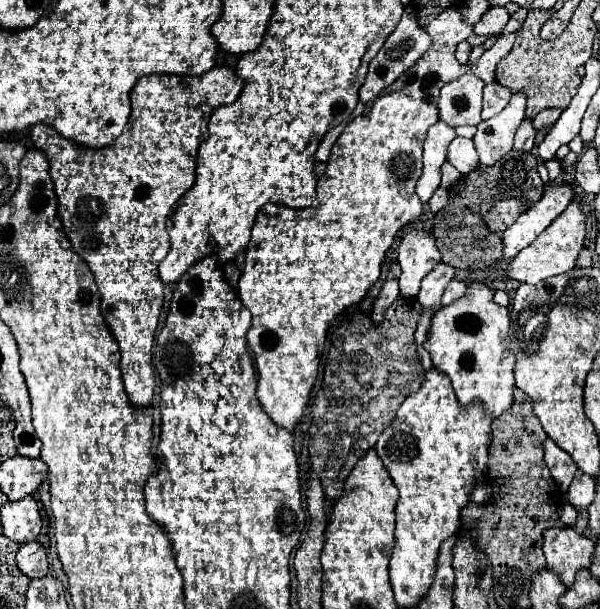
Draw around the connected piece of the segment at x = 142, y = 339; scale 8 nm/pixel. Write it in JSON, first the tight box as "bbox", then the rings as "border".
{"bbox":[31,67,243,409],"border":[[[213,67],[211,71],[207,71],[205,75],[201,77],[177,77],[177,75],[147,75],[147,77],[141,77],[137,81],[137,85],[133,87],[131,91],[131,115],[129,115],[129,121],[125,125],[125,131],[121,133],[121,137],[117,137],[113,141],[111,147],[105,147],[105,149],[87,149],[87,147],[81,147],[81,145],[75,145],[73,141],[67,141],[63,139],[53,127],[47,127],[47,125],[35,125],[31,129],[31,139],[33,139],[33,145],[35,149],[43,151],[49,159],[49,175],[53,179],[53,185],[55,185],[55,195],[57,195],[57,201],[59,201],[59,207],[57,207],[57,215],[63,223],[63,231],[65,235],[69,237],[75,253],[89,265],[89,269],[93,271],[95,275],[95,283],[101,291],[101,315],[107,323],[107,327],[111,329],[113,337],[117,339],[119,343],[119,349],[121,349],[121,377],[123,377],[123,383],[125,383],[125,391],[127,391],[127,397],[129,401],[133,403],[135,409],[147,409],[151,405],[151,399],[153,399],[153,387],[155,387],[155,373],[153,373],[153,365],[151,365],[151,355],[153,355],[153,341],[155,341],[155,331],[157,331],[157,323],[159,323],[159,315],[161,315],[161,309],[163,309],[163,283],[159,279],[159,273],[157,273],[157,265],[167,257],[169,253],[169,235],[165,231],[165,221],[167,221],[167,215],[171,211],[171,207],[177,203],[177,199],[187,191],[191,189],[193,185],[193,179],[195,179],[195,159],[197,159],[197,149],[201,145],[201,141],[207,139],[207,123],[209,123],[209,115],[213,113],[215,107],[219,105],[229,105],[233,103],[239,93],[243,89],[243,81],[239,81],[239,77],[235,75],[233,69],[229,67]]]}

